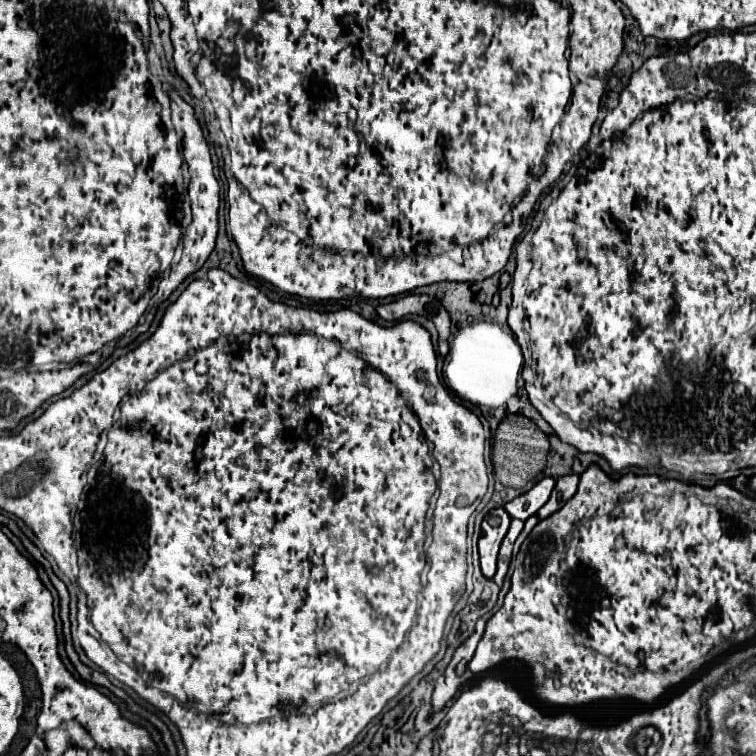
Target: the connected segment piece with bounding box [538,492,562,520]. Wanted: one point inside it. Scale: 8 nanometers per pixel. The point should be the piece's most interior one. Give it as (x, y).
(553, 504)

